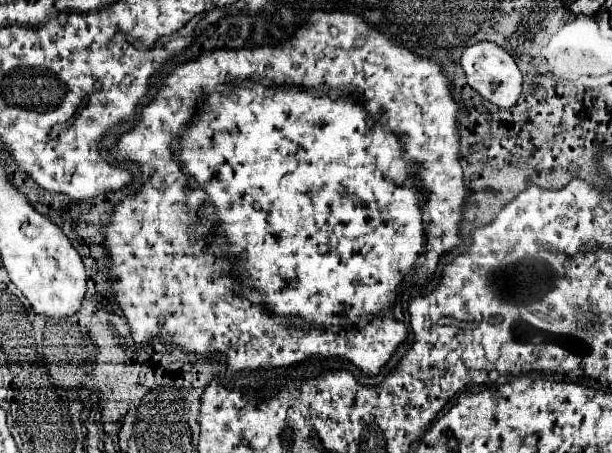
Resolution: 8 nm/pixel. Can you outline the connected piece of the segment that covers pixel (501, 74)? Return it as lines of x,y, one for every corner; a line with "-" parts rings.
477,42
473,46
469,46
463,56
461,56
461,66
465,70
467,76
467,84
479,92
483,98
487,98
491,104
501,106
501,108
513,108
521,96
521,72
515,64
515,60
511,58
511,54
507,50
503,50
501,46
493,44
493,42

